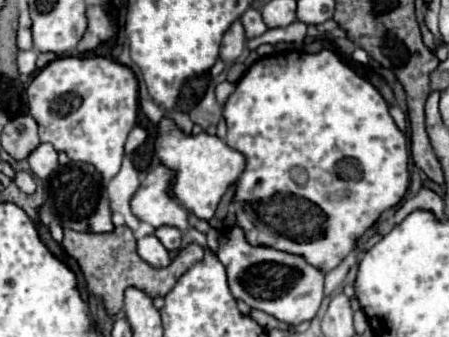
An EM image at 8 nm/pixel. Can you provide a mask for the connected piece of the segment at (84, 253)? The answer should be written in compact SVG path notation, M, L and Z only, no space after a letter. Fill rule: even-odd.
M116 227L112 233L78 233L72 229L64 229L64 243L62 247L66 249L66 253L70 257L74 257L82 269L84 265L84 279L86 279L86 287L92 295L100 297L104 303L104 309L108 315L118 315L118 311L122 309L122 297L124 297L124 289L128 287L136 287L140 291L144 291L150 297L164 297L178 281L178 277L190 269L196 261L200 261L204 257L202 247L200 245L186 245L178 251L178 255L172 259L172 263L168 267L162 269L154 269L152 265L146 265L146 261L142 261L142 257L138 257L136 253L136 239L132 235L132 231L128 227Z

